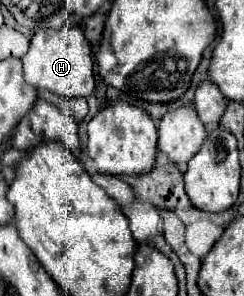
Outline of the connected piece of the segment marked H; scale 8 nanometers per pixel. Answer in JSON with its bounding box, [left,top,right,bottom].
[23,25,95,99]

